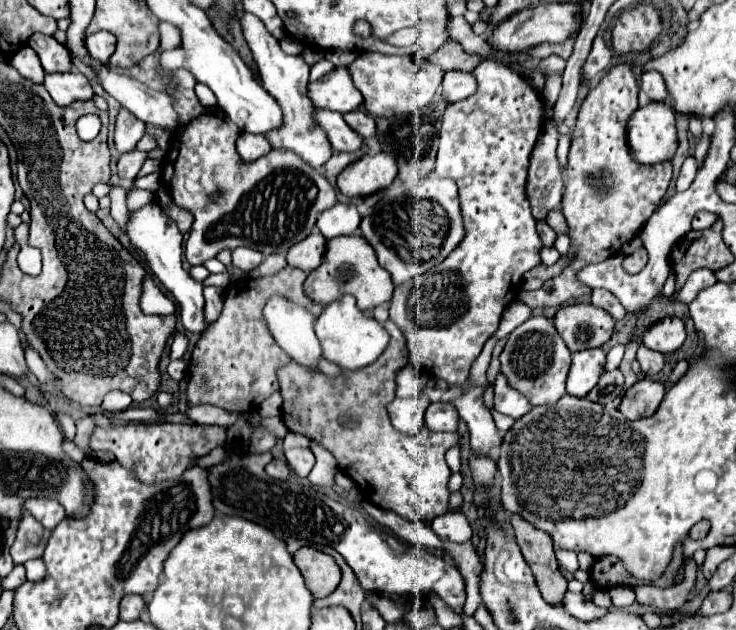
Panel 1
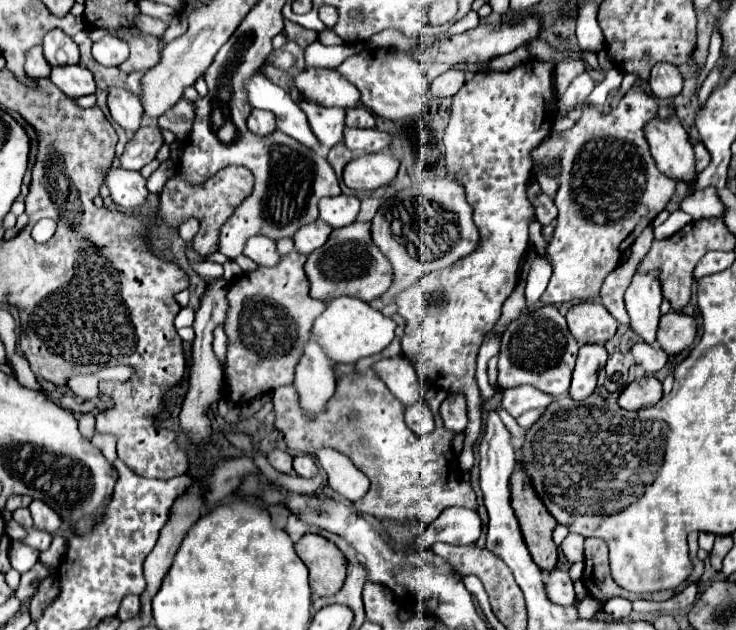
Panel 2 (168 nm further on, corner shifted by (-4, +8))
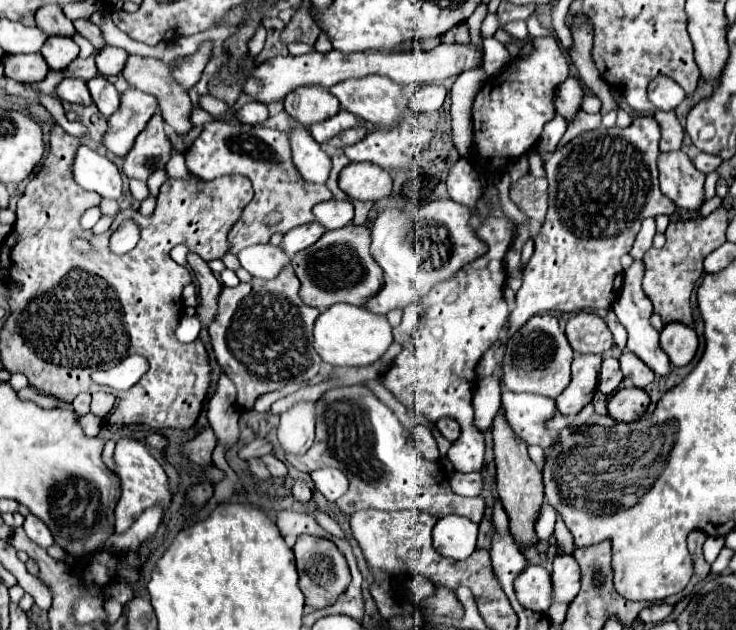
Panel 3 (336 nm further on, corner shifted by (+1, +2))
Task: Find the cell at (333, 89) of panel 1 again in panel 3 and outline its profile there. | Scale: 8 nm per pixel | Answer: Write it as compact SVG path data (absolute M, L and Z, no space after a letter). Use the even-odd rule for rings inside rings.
M302 86L284 98L284 110L290 118L308 128L338 114L340 102L322 86Z

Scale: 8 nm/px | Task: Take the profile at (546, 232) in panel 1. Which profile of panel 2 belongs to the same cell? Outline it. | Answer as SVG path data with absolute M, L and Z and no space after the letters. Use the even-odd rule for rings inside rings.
M529 182L527 186L527 196L531 200L531 204L535 206L535 216L537 216L537 222L541 226L549 226L555 218L557 218L557 208L553 204L553 200L541 192L539 184L537 182Z

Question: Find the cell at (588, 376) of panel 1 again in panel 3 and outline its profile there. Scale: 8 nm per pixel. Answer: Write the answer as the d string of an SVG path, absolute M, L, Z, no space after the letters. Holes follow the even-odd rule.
M576 354L572 362L572 382L568 388L556 398L556 408L562 416L576 416L586 404L592 402L598 370L602 358L596 354Z

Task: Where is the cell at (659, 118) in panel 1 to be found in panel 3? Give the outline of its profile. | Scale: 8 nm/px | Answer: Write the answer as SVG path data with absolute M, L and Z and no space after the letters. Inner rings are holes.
M684 152L660 154L660 188L678 206L698 212L704 204L704 174L696 170Z

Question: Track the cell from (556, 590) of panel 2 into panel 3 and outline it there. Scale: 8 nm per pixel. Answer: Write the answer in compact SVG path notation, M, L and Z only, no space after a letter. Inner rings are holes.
M526 566L522 574L514 580L514 592L518 594L518 602L534 612L546 612L552 604L552 580L546 568L542 566Z

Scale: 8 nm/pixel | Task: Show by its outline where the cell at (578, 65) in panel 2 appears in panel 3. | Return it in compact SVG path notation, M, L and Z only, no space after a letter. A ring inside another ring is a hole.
M570 76L556 90L556 96L554 96L554 104L556 104L558 114L564 116L566 122L572 122L574 116L582 110L582 98L584 98L584 92L582 92L582 86L580 86L578 78Z

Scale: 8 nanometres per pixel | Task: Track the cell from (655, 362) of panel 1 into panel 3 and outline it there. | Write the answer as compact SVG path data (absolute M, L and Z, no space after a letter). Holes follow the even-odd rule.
M624 352L620 356L620 366L624 378L628 378L636 388L646 388L654 380L654 372L632 352Z

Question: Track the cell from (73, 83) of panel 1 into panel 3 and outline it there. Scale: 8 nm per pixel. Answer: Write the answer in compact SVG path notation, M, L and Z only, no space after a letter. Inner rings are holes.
M64 78L58 86L56 92L62 100L72 102L72 104L82 104L82 106L90 106L92 104L92 96L88 92L88 86L84 80L80 78Z

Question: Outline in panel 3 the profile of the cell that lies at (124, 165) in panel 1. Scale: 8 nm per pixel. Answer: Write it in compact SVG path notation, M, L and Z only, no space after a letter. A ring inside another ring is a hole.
M154 114L146 128L138 134L132 150L124 156L124 172L128 178L148 180L156 170L162 170L172 156L172 144L164 132L164 120Z

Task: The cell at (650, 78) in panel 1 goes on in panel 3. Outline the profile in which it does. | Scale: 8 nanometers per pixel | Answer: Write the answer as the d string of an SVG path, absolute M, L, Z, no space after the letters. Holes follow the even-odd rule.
M658 76L648 86L650 102L660 110L674 110L684 98L684 90L668 76Z

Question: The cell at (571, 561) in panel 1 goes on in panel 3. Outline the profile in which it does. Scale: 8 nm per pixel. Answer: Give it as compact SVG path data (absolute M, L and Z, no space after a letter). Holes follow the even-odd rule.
M544 500L542 508L540 508L540 516L536 518L536 526L534 526L538 538L550 538L550 534L554 532L554 522L556 522L556 514L554 512L556 510Z

